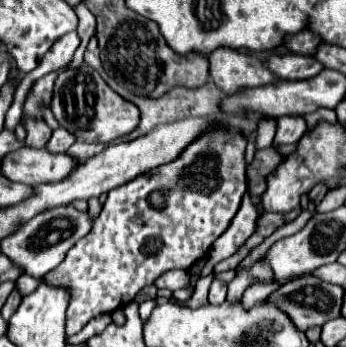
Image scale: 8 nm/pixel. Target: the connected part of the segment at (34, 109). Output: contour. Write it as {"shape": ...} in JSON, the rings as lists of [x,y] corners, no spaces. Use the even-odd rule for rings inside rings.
{"shape":[[[52,72],[48,74],[46,78],[40,78],[36,80],[32,92],[28,94],[26,98],[26,116],[36,116],[36,118],[42,118],[42,110],[40,110],[40,104],[46,104],[50,106],[50,98],[52,98],[52,88],[54,88],[54,80],[60,72]]]}

